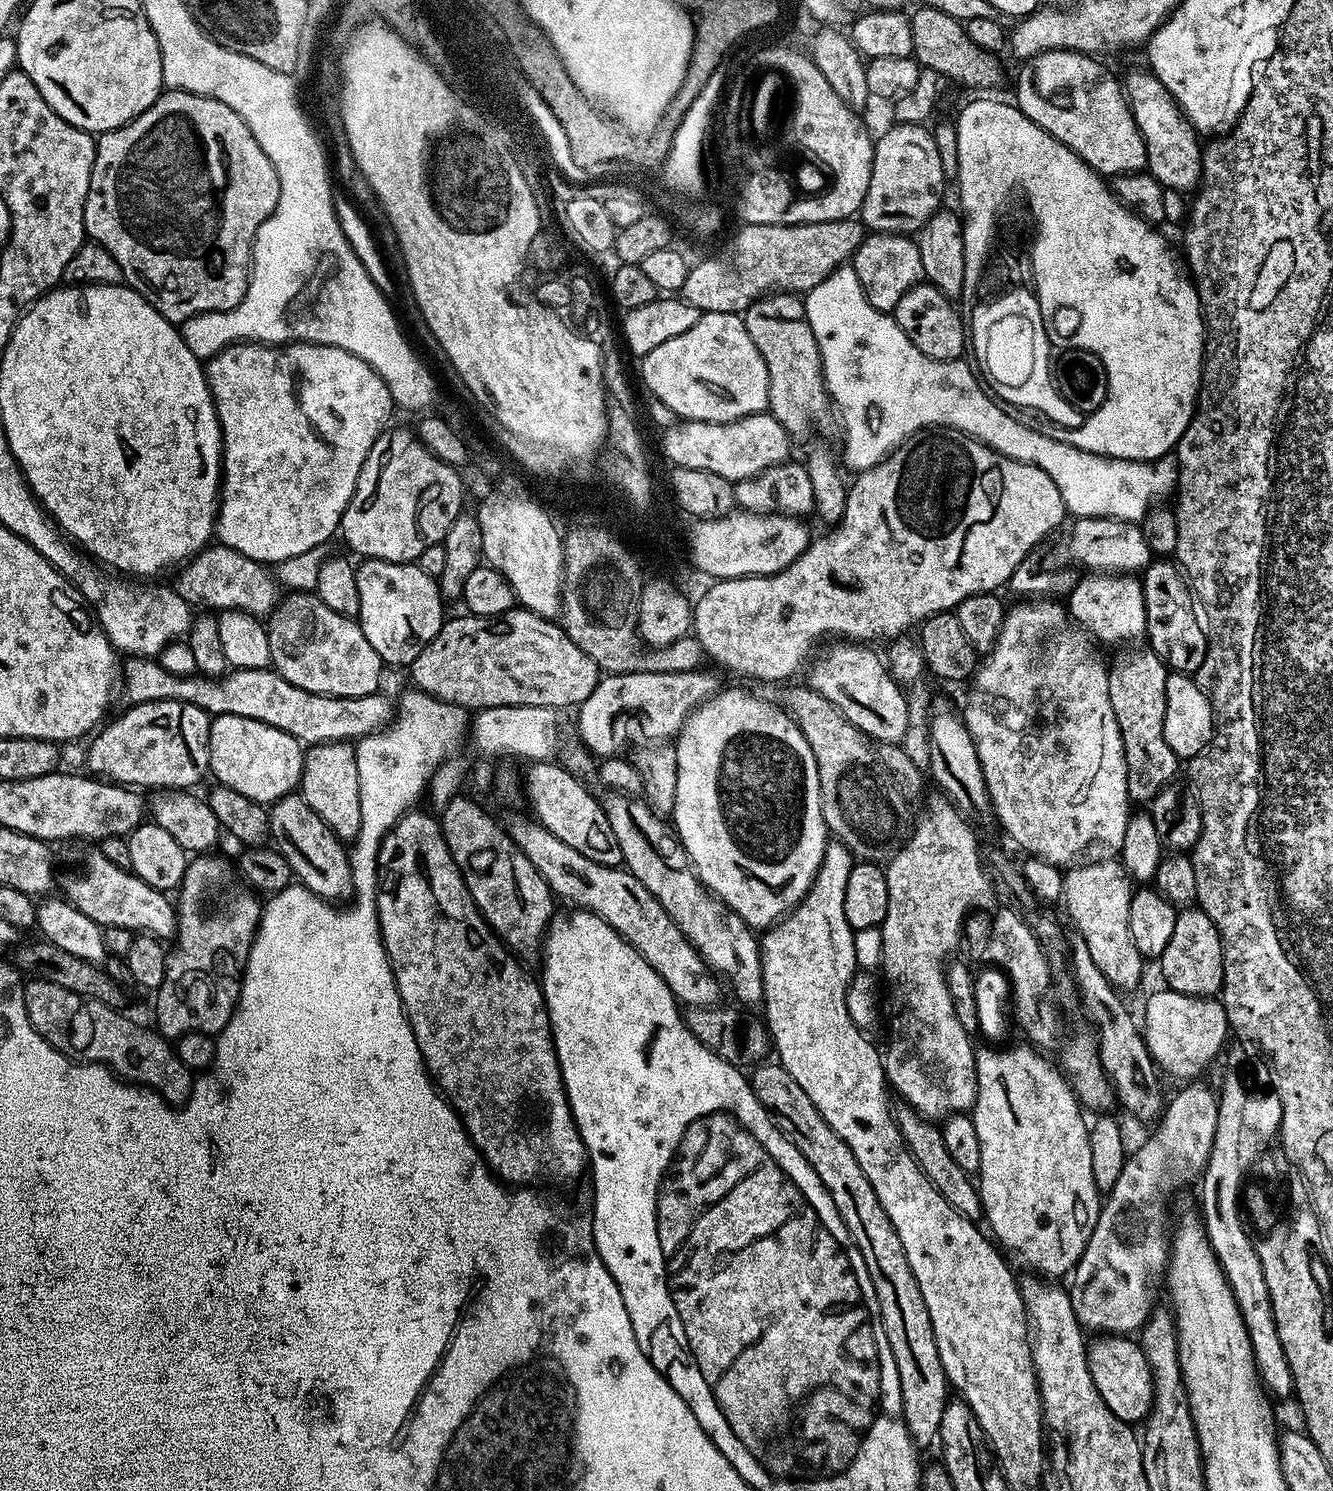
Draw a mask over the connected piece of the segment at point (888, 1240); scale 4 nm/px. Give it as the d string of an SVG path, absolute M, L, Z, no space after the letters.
M778 1062L755 1065L750 1072L750 1083L758 1102L762 1102L762 1106L780 1127L780 1132L787 1140L794 1142L802 1158L806 1158L814 1174L818 1174L822 1186L826 1186L846 1230L858 1246L878 1298L886 1342L890 1342L894 1366L898 1366L902 1410L908 1433L917 1449L924 1450L931 1444L933 1447L940 1435L942 1414L950 1402L950 1385L938 1358L938 1346L922 1290L918 1290L918 1282L910 1270L910 1262L906 1262L902 1242L890 1218L886 1218L886 1210L882 1210L882 1202L878 1202L874 1186L870 1186L866 1174L862 1174L862 1166L858 1166L858 1158L854 1158L850 1146L846 1146L846 1142L842 1142L842 1138L830 1130L826 1118L822 1118L814 1102L806 1098L806 1090L794 1082L793 1076L782 1065Z

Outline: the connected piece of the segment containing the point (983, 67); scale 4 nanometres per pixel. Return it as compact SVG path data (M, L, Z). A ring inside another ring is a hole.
M926 6L926 8L918 9L916 13L913 11L910 16L910 38L912 39L912 56L916 63L921 69L935 72L937 77L945 81L946 79L957 80L968 88L996 88L1004 80L1004 68L1000 65L1001 57L997 53L987 52L974 46L974 42L970 42L966 34L963 23L941 9Z

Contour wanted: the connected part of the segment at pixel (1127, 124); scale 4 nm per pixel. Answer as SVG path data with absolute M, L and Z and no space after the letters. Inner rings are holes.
M1050 50L1033 56L1021 67L1024 69L1016 80L1015 107L1101 176L1143 172L1148 155L1134 122L1132 105L1118 76L1116 80L1115 74L1099 62L1095 55L1070 50Z

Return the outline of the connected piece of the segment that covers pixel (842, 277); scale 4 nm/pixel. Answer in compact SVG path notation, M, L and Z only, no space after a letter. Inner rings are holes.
M850 266L835 268L822 282L818 282L818 286L814 286L803 297L804 309L806 310L806 318L810 322L810 330L814 330L814 338L818 342L818 350L822 358L822 366L824 367L824 385L828 387L828 395L831 403L840 411L840 420L844 423L844 456L842 452L842 460L845 465L847 463L853 468L853 473L859 474L870 470L874 466L878 466L888 455L896 449L897 446L906 438L910 438L916 432L931 430L934 428L953 428L959 432L964 432L968 436L972 436L975 440L981 440L988 448L1000 452L1004 456L1009 456L1011 460L1018 462L1026 462L1038 466L1042 470L1046 470L1046 474L1050 474L1050 478L1054 481L1054 486L1058 486L1058 494L1062 494L1062 502L1065 509L1069 513L1073 512L1073 517L1083 518L1086 516L1097 516L1098 518L1110 518L1111 520L1131 520L1133 522L1143 521L1144 515L1147 514L1149 508L1153 507L1163 496L1171 497L1177 491L1180 483L1180 464L1176 461L1175 455L1169 454L1153 460L1119 460L1118 458L1110 458L1109 456L1099 456L1098 454L1090 454L1086 450L1078 450L1074 446L1070 446L1064 440L1057 440L1055 435L1044 432L1035 432L1032 428L1027 428L1020 420L1015 420L1011 416L1007 407L1001 406L986 391L985 385L982 383L981 377L974 371L973 365L967 364L967 359L959 360L935 360L926 354L922 354L922 350L918 350L918 346L914 346L914 342L910 342L910 338L906 338L906 330L902 330L902 326L898 326L895 315L883 312L882 310L874 310L874 306L870 306L870 302L866 298L866 294L862 294L862 286L858 282L858 274L854 274L854 270Z

